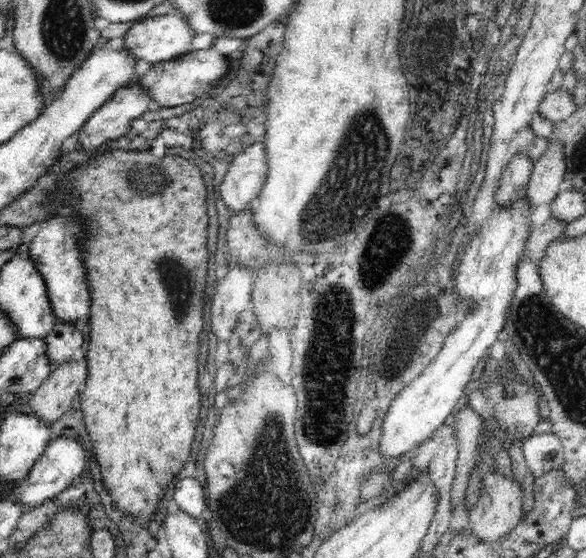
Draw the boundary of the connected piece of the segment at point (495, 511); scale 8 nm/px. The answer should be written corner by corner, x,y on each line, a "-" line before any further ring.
492,473
489,483
480,491
480,497
469,511
469,530
480,541
498,541
510,533
522,515
522,483
514,477

